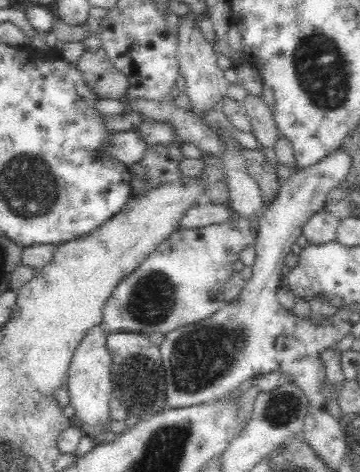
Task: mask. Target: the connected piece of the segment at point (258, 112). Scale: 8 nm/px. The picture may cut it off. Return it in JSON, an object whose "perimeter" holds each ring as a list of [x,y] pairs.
{"perimeter":[[[248,94],[241,102],[241,107],[251,121],[251,133],[257,138],[261,146],[274,149],[279,140],[279,132],[277,132],[277,125],[271,116],[269,107],[259,96],[255,97]]]}

